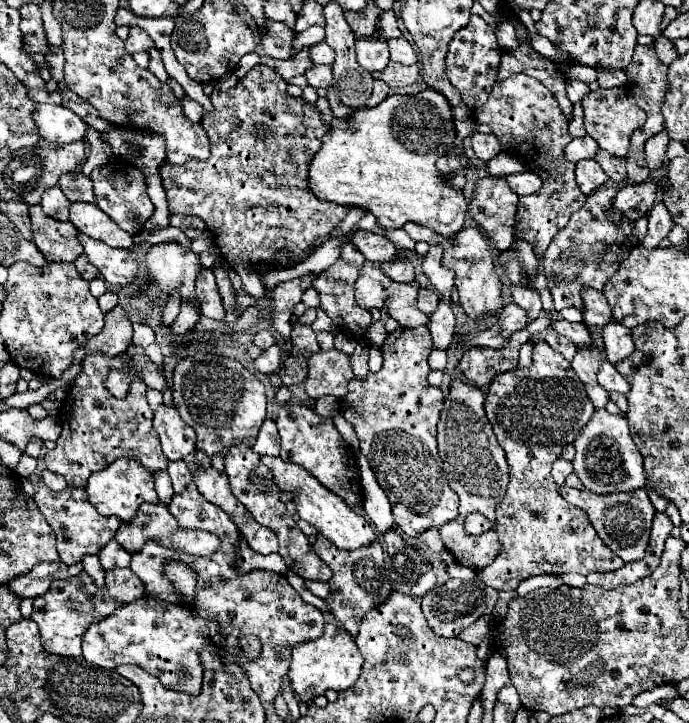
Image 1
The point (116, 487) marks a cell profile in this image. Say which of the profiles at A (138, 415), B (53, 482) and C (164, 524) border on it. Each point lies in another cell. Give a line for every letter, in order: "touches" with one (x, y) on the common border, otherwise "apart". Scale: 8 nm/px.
A: touches (113, 462)
B: apart
C: touches (138, 509)

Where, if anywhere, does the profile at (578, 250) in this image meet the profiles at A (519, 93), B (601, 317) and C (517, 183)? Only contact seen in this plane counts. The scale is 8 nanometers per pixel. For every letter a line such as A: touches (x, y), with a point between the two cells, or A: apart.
A: touches (562, 227)
B: touches (581, 294)
C: apart

